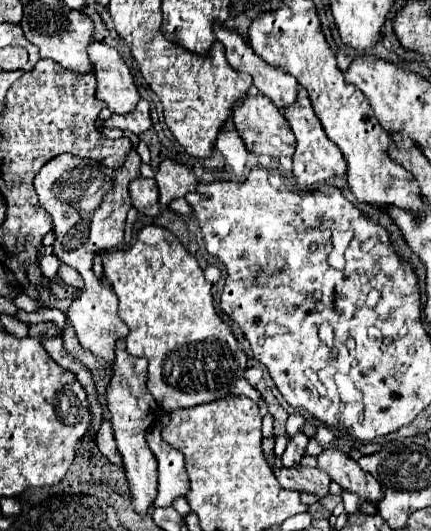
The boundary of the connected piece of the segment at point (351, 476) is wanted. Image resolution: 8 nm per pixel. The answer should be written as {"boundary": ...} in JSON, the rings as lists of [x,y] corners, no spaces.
{"boundary":[[[323,449],[323,453],[315,457],[303,457],[301,465],[323,469],[331,477],[331,481],[335,481],[339,487],[351,493],[357,493],[363,501],[377,503],[379,499],[383,499],[383,491],[377,479],[365,473],[357,465],[357,461],[353,461],[349,455],[345,455],[339,449]]]}

